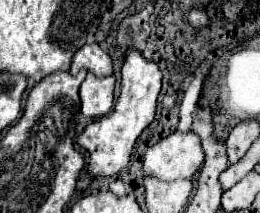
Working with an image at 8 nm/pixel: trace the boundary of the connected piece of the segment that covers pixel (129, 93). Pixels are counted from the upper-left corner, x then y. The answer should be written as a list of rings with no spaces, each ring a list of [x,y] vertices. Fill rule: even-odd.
[[[128,50],[124,66],[122,66],[122,82],[120,82],[120,96],[112,108],[112,114],[90,122],[84,132],[76,138],[76,144],[88,152],[88,168],[86,172],[96,176],[114,176],[124,170],[130,162],[132,146],[136,144],[138,136],[146,126],[152,124],[156,114],[156,100],[162,86],[162,72],[158,64],[152,60],[144,60],[140,52]]]

